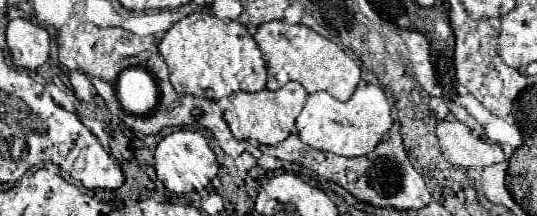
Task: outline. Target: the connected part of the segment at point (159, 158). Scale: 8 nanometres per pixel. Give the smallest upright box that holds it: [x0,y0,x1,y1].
[154,129,218,193]

